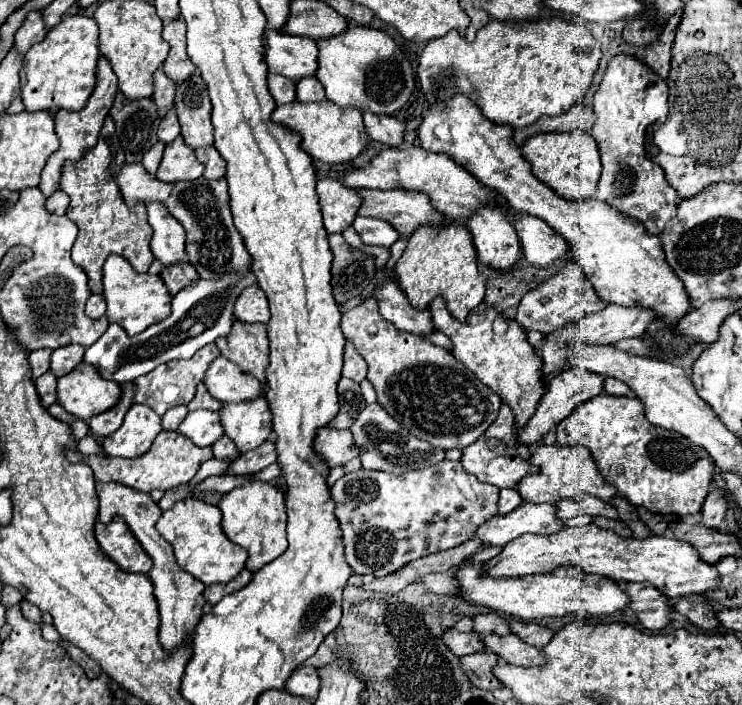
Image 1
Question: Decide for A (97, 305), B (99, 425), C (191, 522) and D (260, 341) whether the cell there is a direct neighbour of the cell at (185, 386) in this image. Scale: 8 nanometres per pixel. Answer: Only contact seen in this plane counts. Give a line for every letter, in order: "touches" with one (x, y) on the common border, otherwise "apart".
A: apart
B: touches (135, 392)
C: apart
D: touches (217, 347)

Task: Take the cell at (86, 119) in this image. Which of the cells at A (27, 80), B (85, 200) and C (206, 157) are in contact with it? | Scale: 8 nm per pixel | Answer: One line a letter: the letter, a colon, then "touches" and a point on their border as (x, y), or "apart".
A: touches (90, 93)
B: touches (82, 155)
C: apart

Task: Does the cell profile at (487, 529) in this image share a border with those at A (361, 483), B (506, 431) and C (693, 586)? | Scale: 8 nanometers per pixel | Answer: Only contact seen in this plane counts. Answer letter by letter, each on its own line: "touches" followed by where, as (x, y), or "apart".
A: touches (482, 523)
B: apart
C: touches (532, 533)

